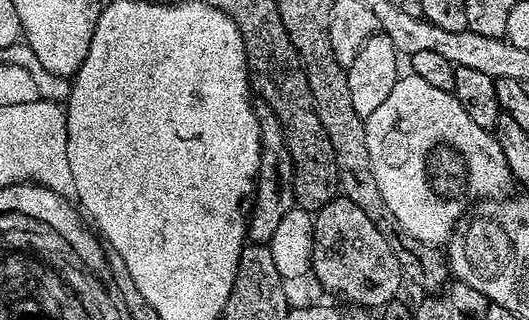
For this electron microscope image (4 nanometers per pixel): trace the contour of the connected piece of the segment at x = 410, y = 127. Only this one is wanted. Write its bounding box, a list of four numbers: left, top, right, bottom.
[364,75,513,245]

